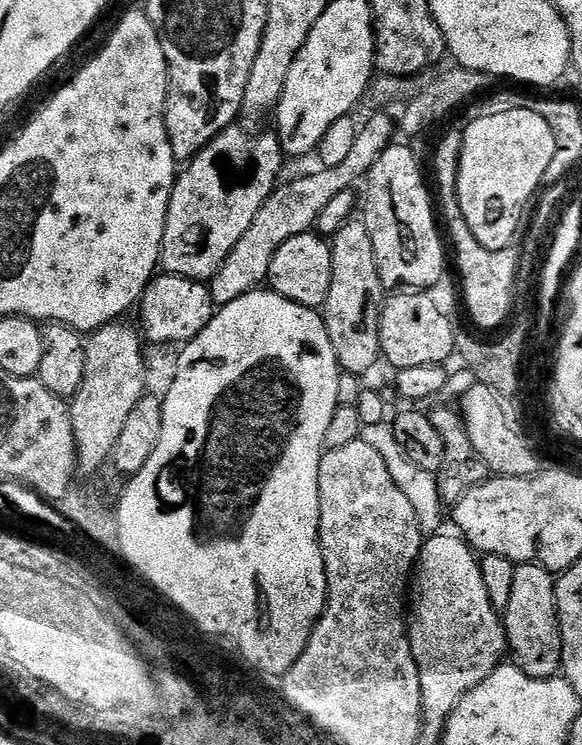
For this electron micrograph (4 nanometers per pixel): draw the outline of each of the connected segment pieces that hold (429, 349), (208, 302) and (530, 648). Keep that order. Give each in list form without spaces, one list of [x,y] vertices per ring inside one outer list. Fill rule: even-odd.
[[[412,290],[396,296],[383,305],[380,322],[380,350],[383,359],[399,370],[410,366],[444,364],[456,352],[457,329],[452,329],[453,317],[445,316],[434,307],[428,294]]]
[[[164,272],[153,277],[148,284],[138,305],[139,312],[142,320],[141,331],[145,335],[150,334],[152,341],[158,344],[184,344],[193,340],[209,324],[216,313],[216,305],[207,283]]]
[[[517,564],[510,606],[502,610],[511,659],[530,678],[539,680],[553,679],[562,668],[562,634],[556,605],[556,582],[557,577],[541,564]]]

